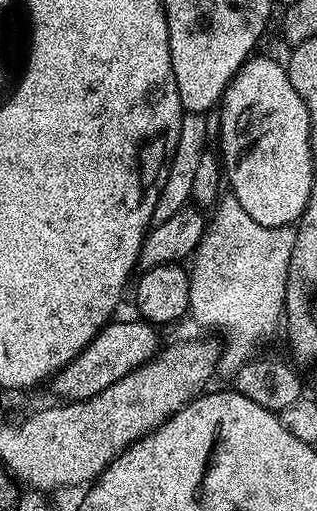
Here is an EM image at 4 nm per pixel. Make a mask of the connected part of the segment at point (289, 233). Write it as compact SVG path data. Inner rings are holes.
M226 194L219 199L209 217L206 233L200 238L195 250L192 263L189 265L190 274L190 311L189 319L194 319L202 328L226 328L231 337L228 340L230 356L234 362L247 359L246 350L250 340L262 340L274 331L279 331L284 320L286 306L286 279L290 269L290 259L294 249L293 227L269 228L255 222L240 202L232 194Z

